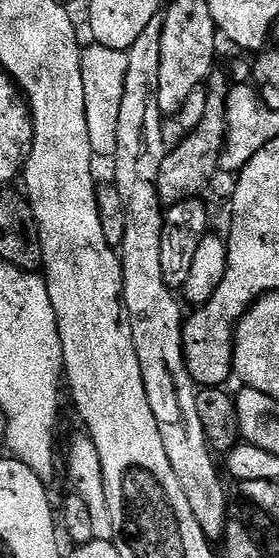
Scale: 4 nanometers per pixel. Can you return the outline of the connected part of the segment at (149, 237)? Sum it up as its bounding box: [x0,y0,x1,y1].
[112,16,230,542]

